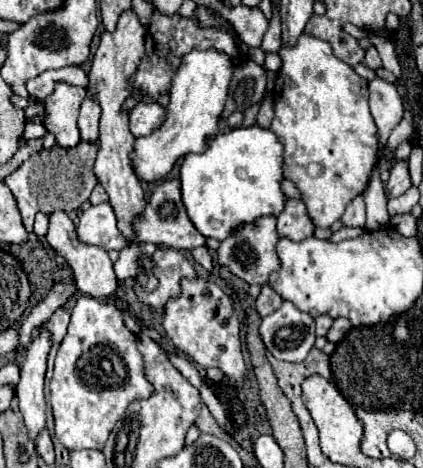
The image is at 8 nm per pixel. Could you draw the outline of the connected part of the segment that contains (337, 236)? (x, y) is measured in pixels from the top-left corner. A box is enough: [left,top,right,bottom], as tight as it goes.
[330,227,366,241]

